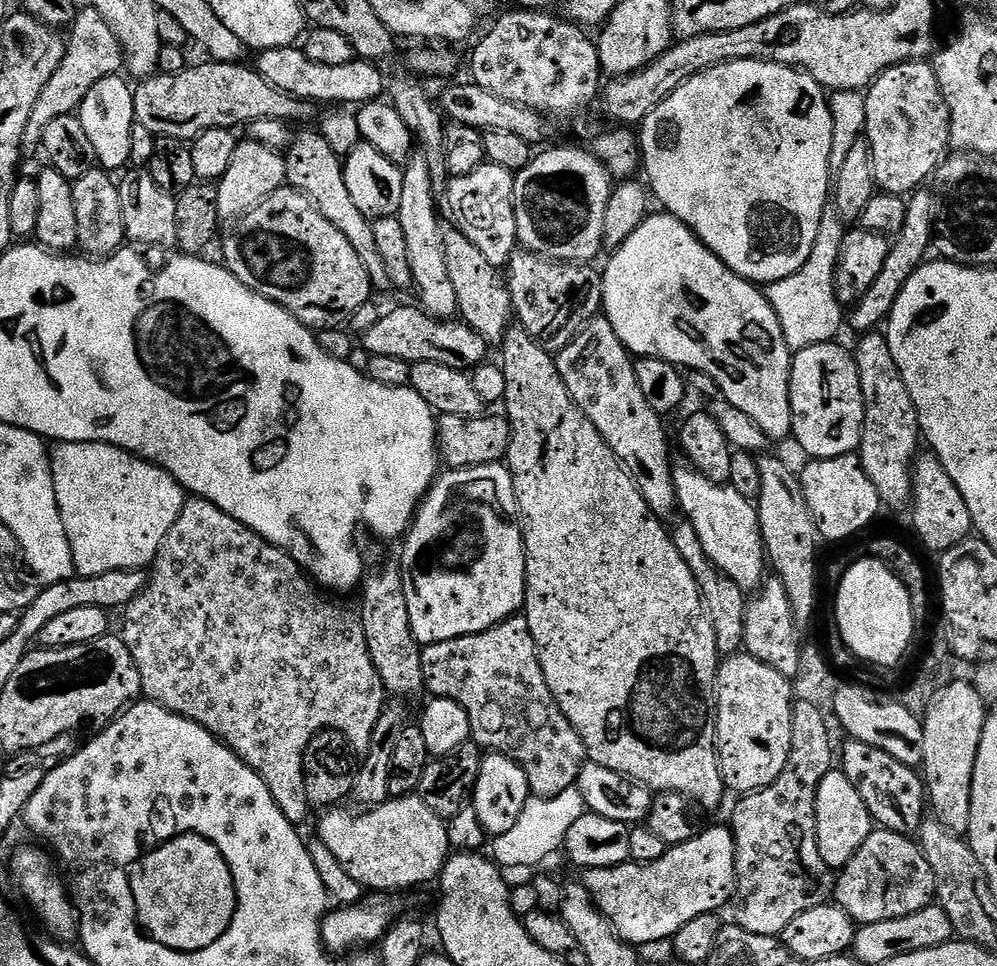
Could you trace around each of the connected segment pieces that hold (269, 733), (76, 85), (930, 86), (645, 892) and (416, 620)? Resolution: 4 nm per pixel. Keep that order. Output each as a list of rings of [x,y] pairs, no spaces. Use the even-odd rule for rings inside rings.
[[[193,495],[185,499],[178,514],[178,522],[170,526],[170,534],[166,534],[155,560],[152,561],[148,585],[122,612],[124,615],[122,639],[138,666],[141,693],[151,703],[160,704],[166,710],[190,718],[198,722],[198,726],[210,730],[210,734],[217,736],[230,751],[238,754],[238,758],[242,758],[242,762],[246,762],[257,772],[262,782],[266,782],[278,810],[282,810],[288,821],[297,826],[303,825],[303,820],[307,818],[308,812],[310,813],[304,785],[304,755],[312,739],[327,728],[332,728],[336,732],[344,733],[353,752],[363,754],[370,746],[374,722],[378,722],[386,707],[384,683],[382,678],[378,678],[378,670],[374,670],[374,662],[370,662],[370,650],[366,646],[366,634],[362,630],[359,615],[353,609],[351,612],[350,609],[343,608],[342,605],[335,604],[327,598],[332,599],[325,595],[309,579],[304,569],[299,568],[281,548],[274,547],[268,540],[264,540],[257,532],[250,530],[230,514],[218,510],[214,502]]]
[[[81,7],[66,32],[62,66],[54,70],[50,82],[42,86],[42,94],[38,94],[38,102],[34,102],[34,114],[30,114],[30,122],[26,126],[24,135],[24,148],[39,149],[46,126],[50,126],[54,118],[73,115],[86,98],[86,94],[90,94],[90,90],[94,90],[94,86],[98,86],[102,78],[115,76],[124,67],[124,51],[114,30],[110,30],[106,18],[102,18],[102,14],[98,14],[98,10],[94,7]]]
[[[911,60],[890,66],[866,89],[864,101],[866,122],[863,135],[870,146],[876,187],[882,192],[907,197],[923,185],[920,184],[923,180],[925,183],[931,177],[950,148],[948,107],[938,86],[936,72],[931,63],[924,60]]]
[[[731,827],[724,828],[708,828],[697,831],[696,837],[693,840],[687,840],[684,844],[673,844],[669,847],[666,854],[662,854],[662,858],[658,858],[658,862],[650,862],[649,864],[619,864],[613,868],[590,868],[583,873],[582,883],[584,889],[592,896],[592,900],[598,906],[598,910],[606,919],[612,923],[612,928],[618,935],[633,946],[641,946],[640,944],[656,944],[659,940],[664,942],[671,941],[672,937],[678,934],[678,930],[682,930],[682,926],[686,926],[686,922],[694,922],[694,918],[698,918],[702,914],[710,914],[711,912],[719,913],[720,907],[724,903],[731,901],[734,896],[736,886],[736,843],[732,837]]]
[[[503,463],[458,468],[437,475],[416,510],[403,544],[398,567],[404,579],[406,610],[410,610],[410,630],[417,644],[423,646],[477,636],[523,609],[526,594],[524,530],[520,525],[514,482]]]

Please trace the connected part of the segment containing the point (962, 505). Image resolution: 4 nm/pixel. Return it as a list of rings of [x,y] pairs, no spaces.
[[[921,455],[912,465],[911,512],[917,538],[933,554],[950,550],[950,546],[958,546],[958,542],[969,539],[973,535],[970,506],[966,506],[966,498],[962,498],[962,490],[958,490],[958,486],[954,486],[954,478],[950,478],[950,474],[946,474],[946,470],[937,456]]]

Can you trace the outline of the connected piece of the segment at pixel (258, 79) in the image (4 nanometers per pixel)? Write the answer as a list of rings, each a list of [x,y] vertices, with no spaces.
[[[203,63],[197,68],[188,66],[181,72],[153,74],[141,79],[137,83],[140,85],[135,85],[132,93],[137,124],[146,126],[146,130],[150,130],[156,137],[165,136],[191,142],[206,130],[236,130],[239,129],[239,124],[247,126],[262,118],[289,122],[317,119],[317,105],[310,100],[294,98],[278,90],[278,86],[270,86],[270,82],[266,82],[266,78],[262,78],[255,67],[248,65],[247,68],[247,63]]]

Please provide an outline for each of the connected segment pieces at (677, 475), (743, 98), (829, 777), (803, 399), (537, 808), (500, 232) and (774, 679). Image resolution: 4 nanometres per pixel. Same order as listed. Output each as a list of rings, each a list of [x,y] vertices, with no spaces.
[[[691,466],[673,467],[672,478],[676,487],[676,502],[683,519],[689,520],[702,541],[702,550],[706,550],[706,558],[718,566],[745,594],[752,594],[761,587],[766,573],[766,553],[764,539],[760,533],[760,523],[756,513],[756,505],[751,500],[742,498],[738,490],[729,488],[727,484],[710,482]]]
[[[735,60],[734,62],[726,62],[725,64],[719,64],[713,68],[708,68],[702,74],[698,74],[694,78],[690,78],[682,86],[678,86],[678,90],[674,90],[674,94],[670,94],[670,98],[666,98],[650,115],[648,115],[648,117],[646,117],[643,124],[639,125],[638,139],[640,141],[640,154],[642,157],[642,172],[643,175],[648,175],[646,184],[650,189],[651,195],[655,197],[655,199],[656,196],[660,199],[660,204],[664,207],[661,209],[663,209],[667,215],[681,220],[727,268],[734,270],[734,274],[738,274],[744,280],[750,280],[757,286],[767,286],[778,282],[782,278],[790,278],[790,274],[802,270],[802,266],[810,258],[810,254],[814,250],[816,239],[818,238],[818,226],[822,222],[822,214],[824,213],[824,209],[829,207],[830,204],[830,177],[834,172],[834,165],[830,162],[830,146],[834,142],[834,122],[832,121],[828,101],[829,97],[826,95],[825,89],[821,88],[818,82],[814,82],[814,78],[810,78],[804,72],[800,71],[799,68],[788,68],[784,64],[771,64],[765,60]]]
[[[833,770],[822,778],[822,786],[818,786],[816,799],[816,837],[818,838],[818,854],[822,854],[822,862],[833,870],[839,870],[854,858],[858,846],[866,842],[866,838],[874,831],[874,821],[870,810],[866,810],[866,802],[862,802],[862,794],[846,778],[843,770]]]
[[[840,342],[806,346],[806,350],[792,357],[790,374],[790,410],[792,411],[792,436],[800,443],[805,457],[813,460],[851,456],[859,449],[860,435],[864,429],[864,399],[858,378],[858,366],[853,353]]]
[[[576,788],[562,790],[562,794],[554,798],[532,796],[526,806],[522,806],[522,815],[519,816],[517,824],[506,830],[506,834],[491,841],[491,859],[504,870],[532,868],[535,864],[550,859],[556,851],[559,853],[563,849],[566,834],[570,834],[570,826],[574,826],[574,822],[578,822],[578,818],[582,818],[585,811],[582,794]]]
[[[482,163],[478,166],[478,170],[474,170],[465,176],[457,176],[448,185],[446,199],[452,207],[452,212],[456,215],[455,223],[458,225],[460,232],[466,234],[466,238],[470,238],[470,242],[474,242],[474,246],[478,246],[478,250],[482,250],[482,254],[490,262],[494,262],[494,266],[503,269],[508,263],[508,259],[512,257],[512,253],[517,251],[518,241],[516,239],[516,207],[512,199],[514,198],[514,182],[515,175],[510,170],[506,170],[497,164]]]
[[[732,654],[716,669],[716,757],[729,793],[757,792],[782,770],[790,758],[793,681],[747,654]]]

